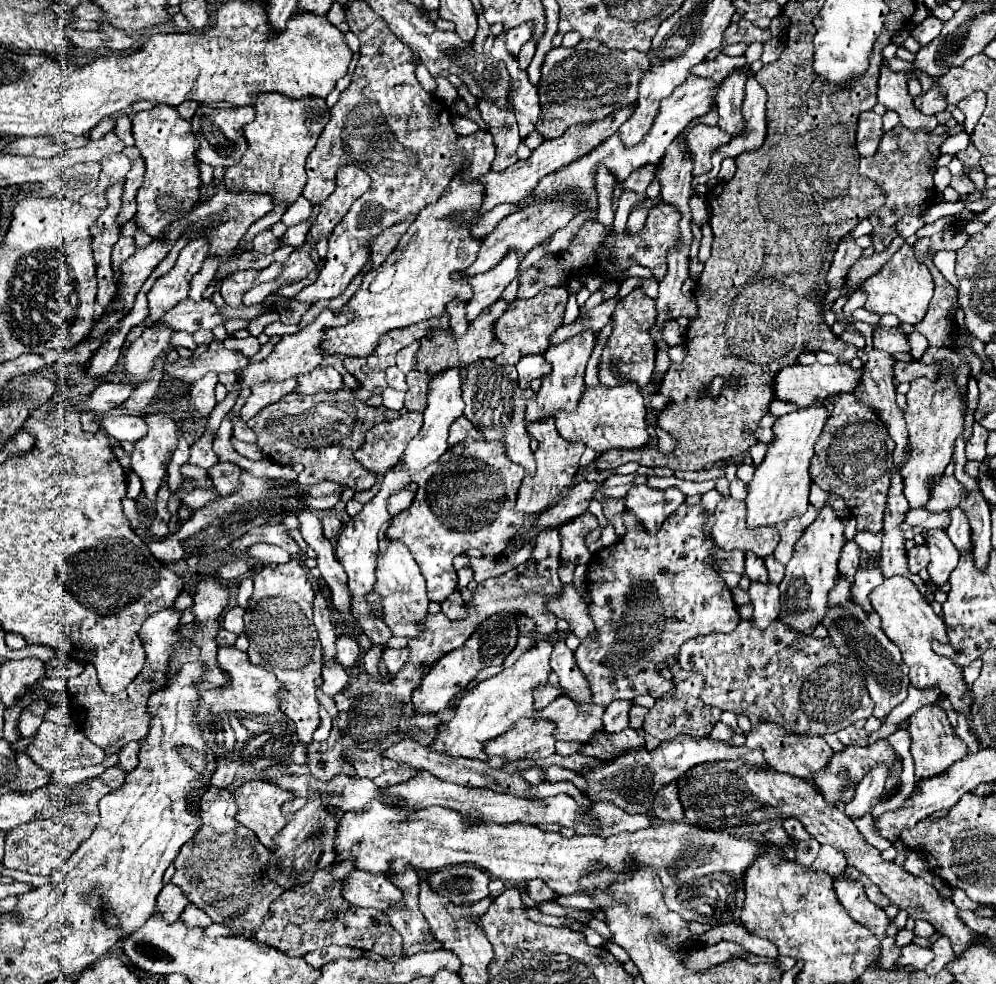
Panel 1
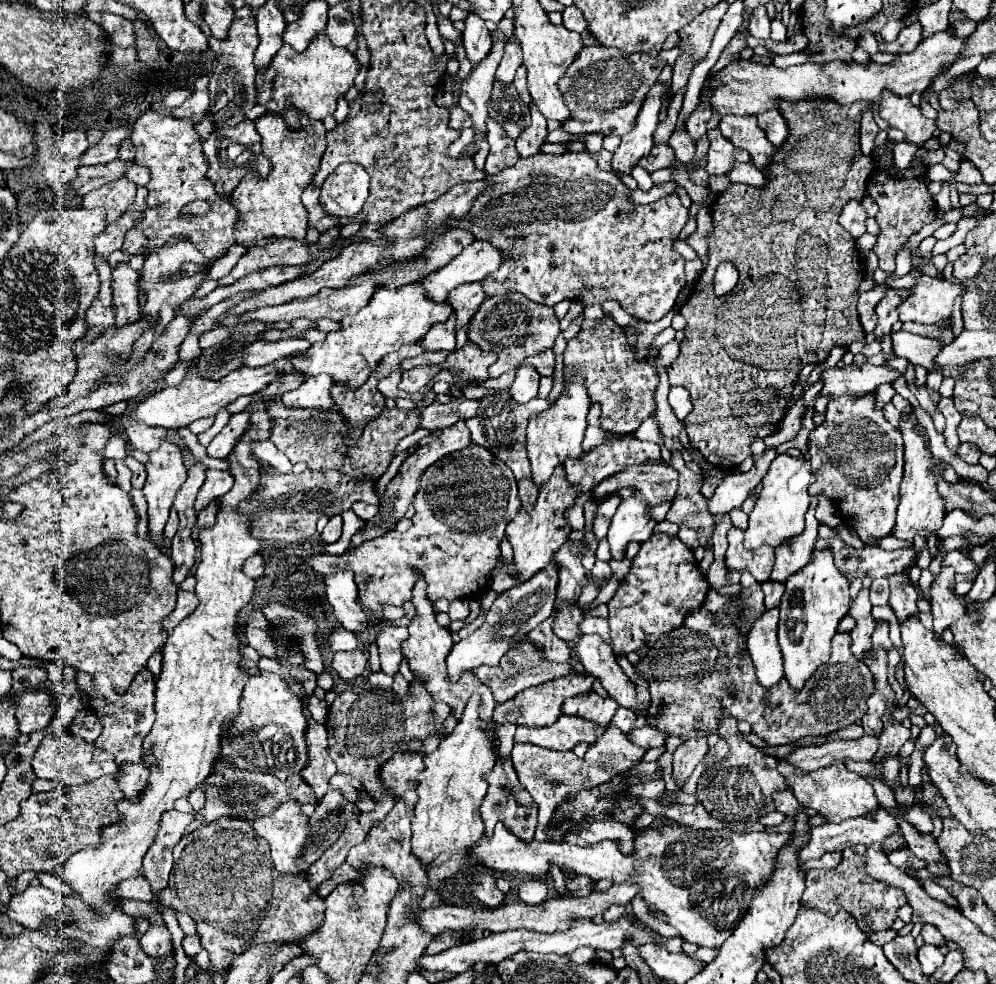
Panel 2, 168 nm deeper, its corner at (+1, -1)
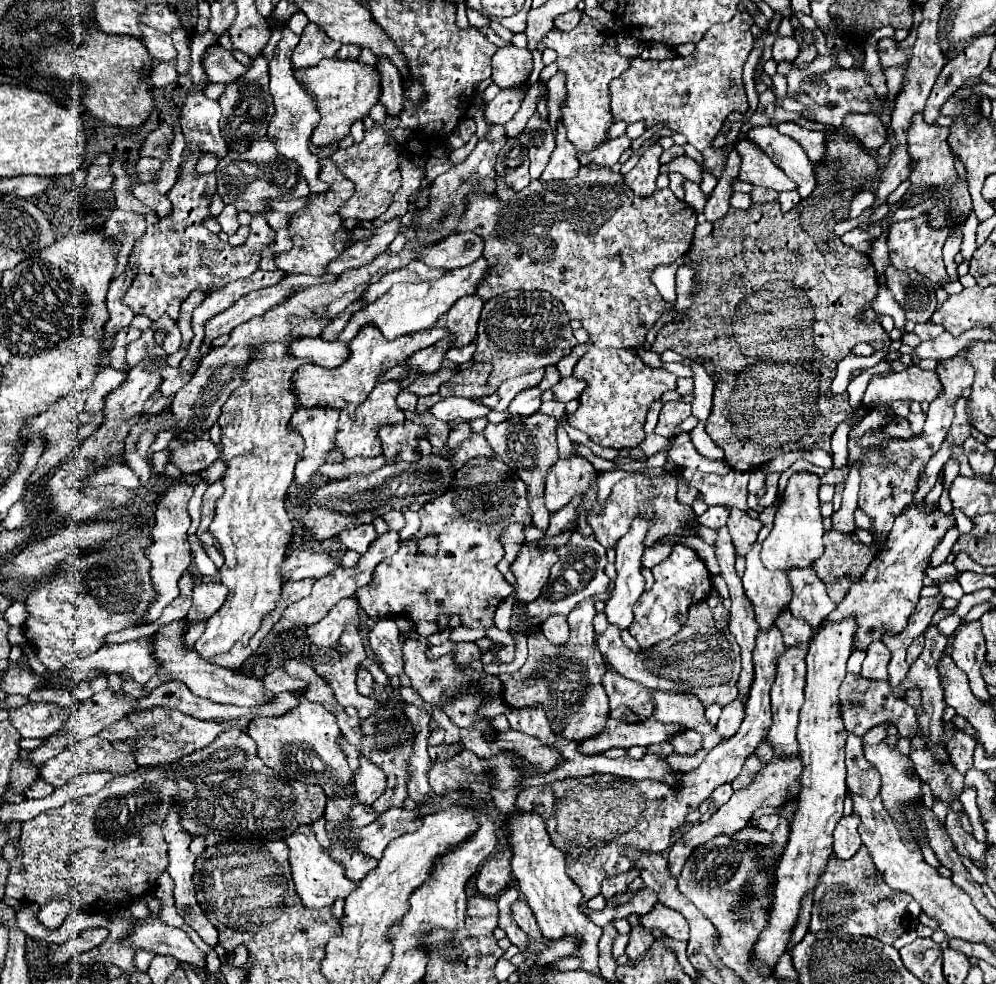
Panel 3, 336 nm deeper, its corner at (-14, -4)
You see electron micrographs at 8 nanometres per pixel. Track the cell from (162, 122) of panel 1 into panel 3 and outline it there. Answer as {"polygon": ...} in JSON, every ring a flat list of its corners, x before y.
{"polygon":[[183,154,183,164,179,168,179,176,173,184,173,188,167,192,167,198,171,200,173,208,169,216,161,218,157,224,147,226,143,238,135,242,135,260,139,262,139,270,123,298,123,302,135,312,135,314,145,314,153,322,159,320,161,314,169,314,171,320,177,322,179,318,179,306,181,302,193,292,193,290,215,290,219,286,225,286,227,282,239,280,239,278,249,278,257,268,259,268,259,254,265,246,269,246,275,240,275,230,267,224,263,214,255,214,251,224,249,224,249,238,241,246,229,246,227,242,221,242,217,234,211,234,207,228,203,228,203,218,209,216,209,198,215,194,215,174,197,174,195,164,199,158,195,154]]}

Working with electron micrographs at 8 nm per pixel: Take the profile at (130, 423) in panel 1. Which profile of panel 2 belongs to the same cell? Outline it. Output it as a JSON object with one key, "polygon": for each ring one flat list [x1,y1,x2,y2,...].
{"polygon":[[132,425,126,431,126,437,130,441,132,447,136,447,142,453,150,453,154,451,162,439,168,437,166,429,154,429,154,427,144,427,144,425]]}

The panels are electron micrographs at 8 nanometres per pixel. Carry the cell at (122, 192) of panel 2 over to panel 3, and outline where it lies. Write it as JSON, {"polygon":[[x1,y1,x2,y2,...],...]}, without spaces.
{"polygon":[[119,208,111,210,109,220,103,224,103,232,107,238,115,238,121,242,121,252,117,256,117,270,115,276,121,274,127,266,129,260,129,252,133,250,133,244,137,242,137,238,141,238,141,234,145,232,145,216,137,214,137,212,125,212]]}

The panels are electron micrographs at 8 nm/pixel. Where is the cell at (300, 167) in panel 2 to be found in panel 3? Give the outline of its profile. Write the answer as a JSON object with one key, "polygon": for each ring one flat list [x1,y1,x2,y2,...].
{"polygon":[[323,158,323,174,319,174,319,178,323,178,323,182,329,184,329,190,327,194,309,194,307,196,307,204,291,214,289,218,289,238,291,238,291,250,287,252,277,252,275,254,275,266,289,272,289,274,295,274,295,272,301,272,301,274,313,274,313,276,323,276,325,274,325,266,339,258,339,254,345,250,345,240,347,240,347,234,345,230,341,228,341,218,339,218,339,208,341,204,353,194,353,182,347,180,335,166,335,162,331,158]]}

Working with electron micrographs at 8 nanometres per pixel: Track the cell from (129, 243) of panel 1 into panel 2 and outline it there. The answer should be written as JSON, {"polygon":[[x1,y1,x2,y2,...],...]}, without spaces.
{"polygon":[[118,265,118,269,112,271,116,327,128,327,130,323,136,323,140,319,136,281,138,281,138,273,130,265]]}

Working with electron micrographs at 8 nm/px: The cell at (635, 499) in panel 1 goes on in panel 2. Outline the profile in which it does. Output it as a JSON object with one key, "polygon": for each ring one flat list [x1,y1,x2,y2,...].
{"polygon":[[638,495,624,499,618,505,618,511,614,513,606,535,610,543,612,559,622,561,626,553,626,545,630,541,638,541,638,543,648,541,654,527,656,527,656,521,648,515,648,509]]}

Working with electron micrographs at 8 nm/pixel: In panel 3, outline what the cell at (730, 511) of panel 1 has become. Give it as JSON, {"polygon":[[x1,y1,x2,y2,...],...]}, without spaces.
{"polygon":[[759,542,751,544,751,550,745,556,743,588,747,598,755,608,755,620,761,628,773,626,777,614,791,600,789,576,783,570,767,570,759,560]]}

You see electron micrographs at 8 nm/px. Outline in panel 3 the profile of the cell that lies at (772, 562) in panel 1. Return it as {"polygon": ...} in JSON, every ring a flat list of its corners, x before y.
{"polygon":[[783,610,783,614,779,614,775,624,779,626,779,630,783,634,785,646,807,648,807,642,809,642,811,632,813,632,813,628,807,622,803,622,801,618,795,618,789,610]]}

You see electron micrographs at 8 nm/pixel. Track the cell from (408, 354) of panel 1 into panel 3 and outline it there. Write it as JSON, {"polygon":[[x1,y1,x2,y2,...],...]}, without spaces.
{"polygon":[[471,342,471,344,465,346,465,348,451,348,445,356,447,356,447,360,451,360,451,362,455,362,455,364,465,364,465,362,471,360,473,352,475,352,475,342]]}

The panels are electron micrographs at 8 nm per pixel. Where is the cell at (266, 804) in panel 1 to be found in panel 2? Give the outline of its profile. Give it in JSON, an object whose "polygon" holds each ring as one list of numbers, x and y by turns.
{"polygon":[[298,803,280,805,270,817,256,819,252,827,262,839,268,841,280,875,308,879,308,869,298,867,298,861,304,857,308,835,308,817,302,815]]}

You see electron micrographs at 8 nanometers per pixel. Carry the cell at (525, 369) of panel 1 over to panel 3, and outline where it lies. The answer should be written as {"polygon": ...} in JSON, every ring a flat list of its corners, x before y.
{"polygon":[[535,386,535,388,529,388,529,390,523,390,515,396,515,400,511,402,509,406,509,412,511,414,521,414,521,416,531,416,539,410,541,406,541,390]]}

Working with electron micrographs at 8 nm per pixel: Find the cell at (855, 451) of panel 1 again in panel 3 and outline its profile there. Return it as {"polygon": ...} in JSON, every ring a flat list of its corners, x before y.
{"polygon":[[961,356,939,362,937,374,939,374,939,380,943,386,943,394,939,394,939,398,935,398,935,402,931,402,929,412,927,412,927,422,925,422,925,428,921,434,913,434,911,438,891,438,881,428,871,430,871,432,863,434,859,440,853,440,853,438,849,440,849,460,843,468,824,469,806,460,798,460,781,474,778,481,779,487,784,489,793,473,805,470,819,474,823,484,841,484,847,480,851,466,857,464,859,474,861,474,859,510,863,510,871,518,871,522,873,522,871,532,873,534,887,536,891,532,895,518,913,500,927,462,941,448,941,444,943,444,943,440,951,428,951,422,955,416,955,408,953,408,955,398,959,398,963,394,963,390,973,384,973,368,967,366,967,362]]}

